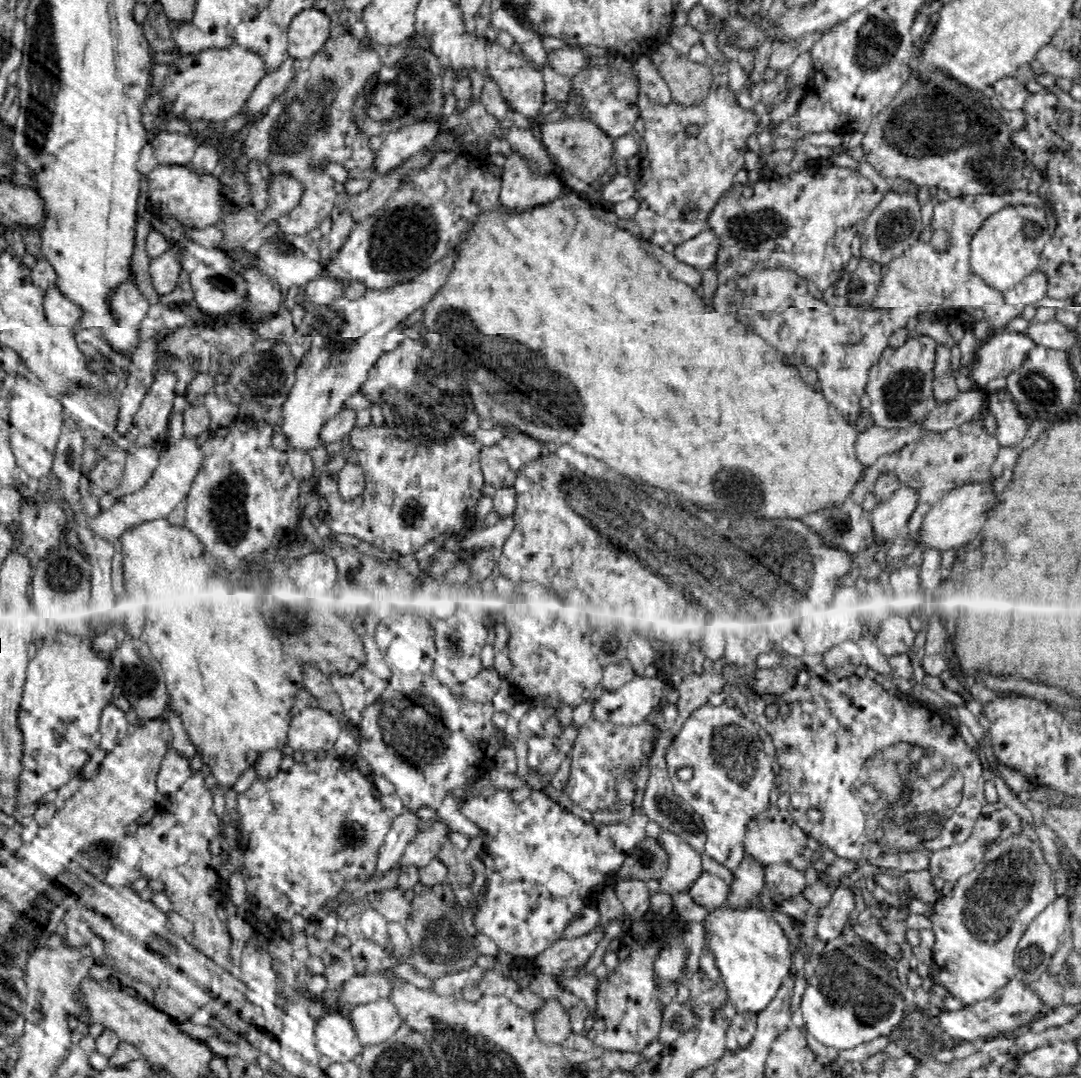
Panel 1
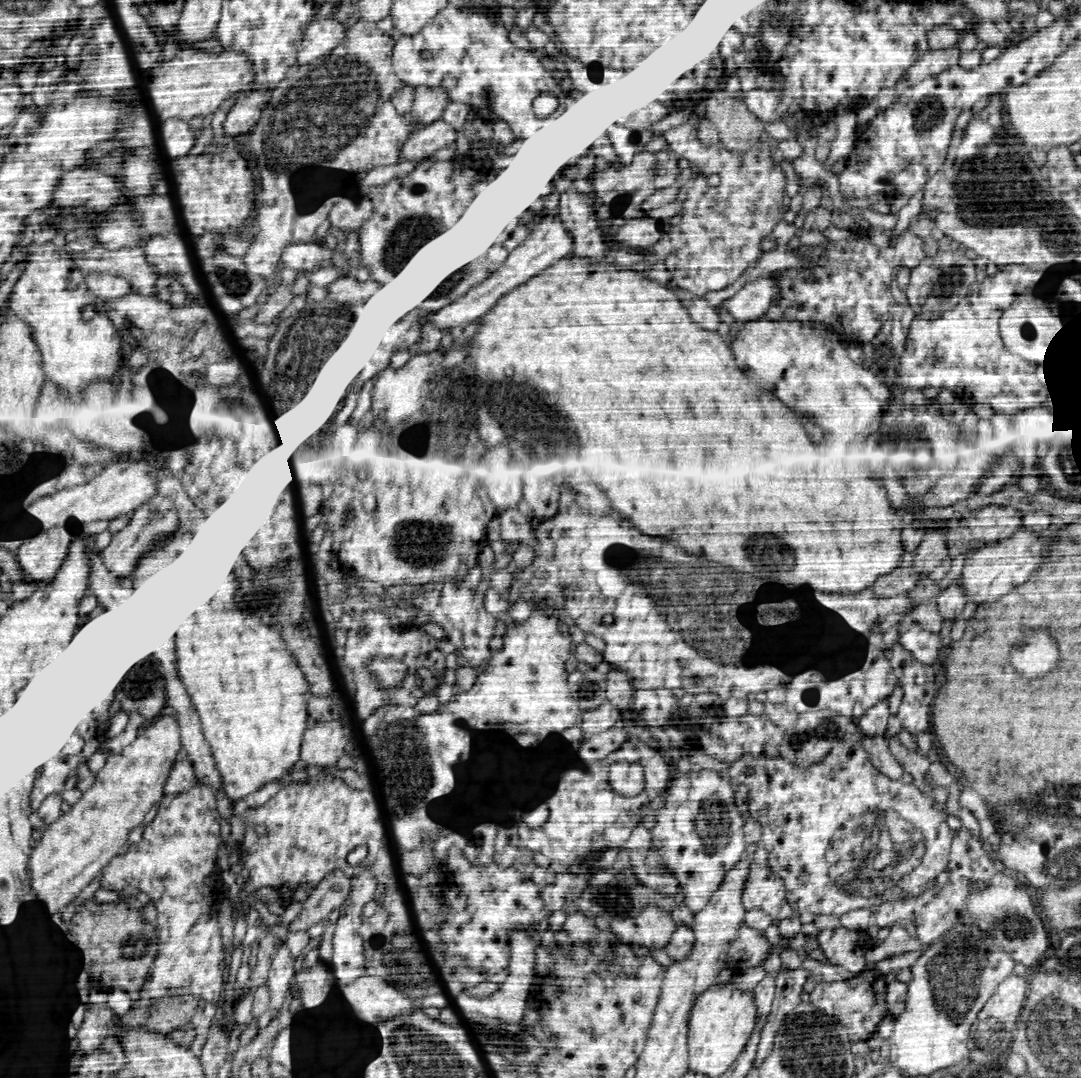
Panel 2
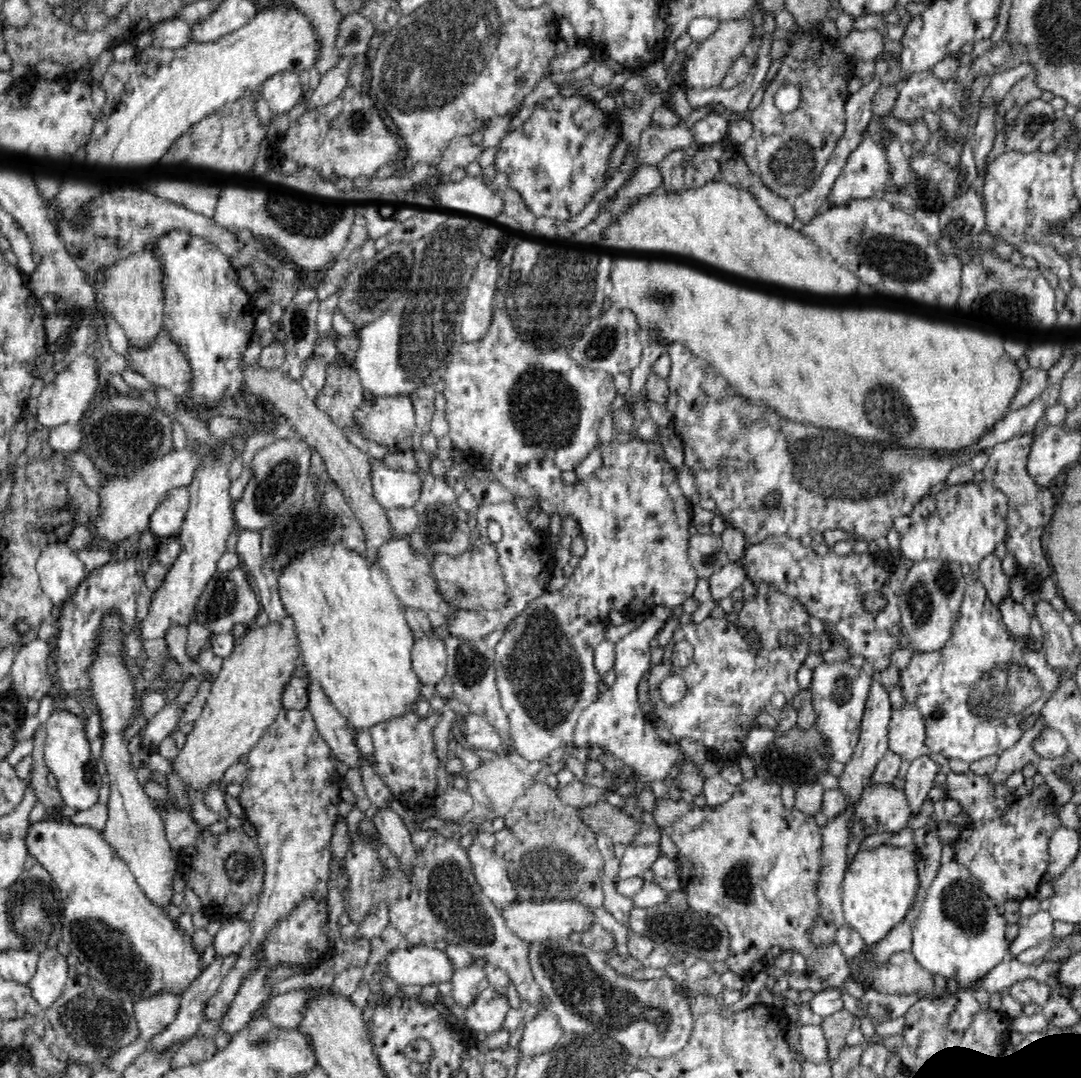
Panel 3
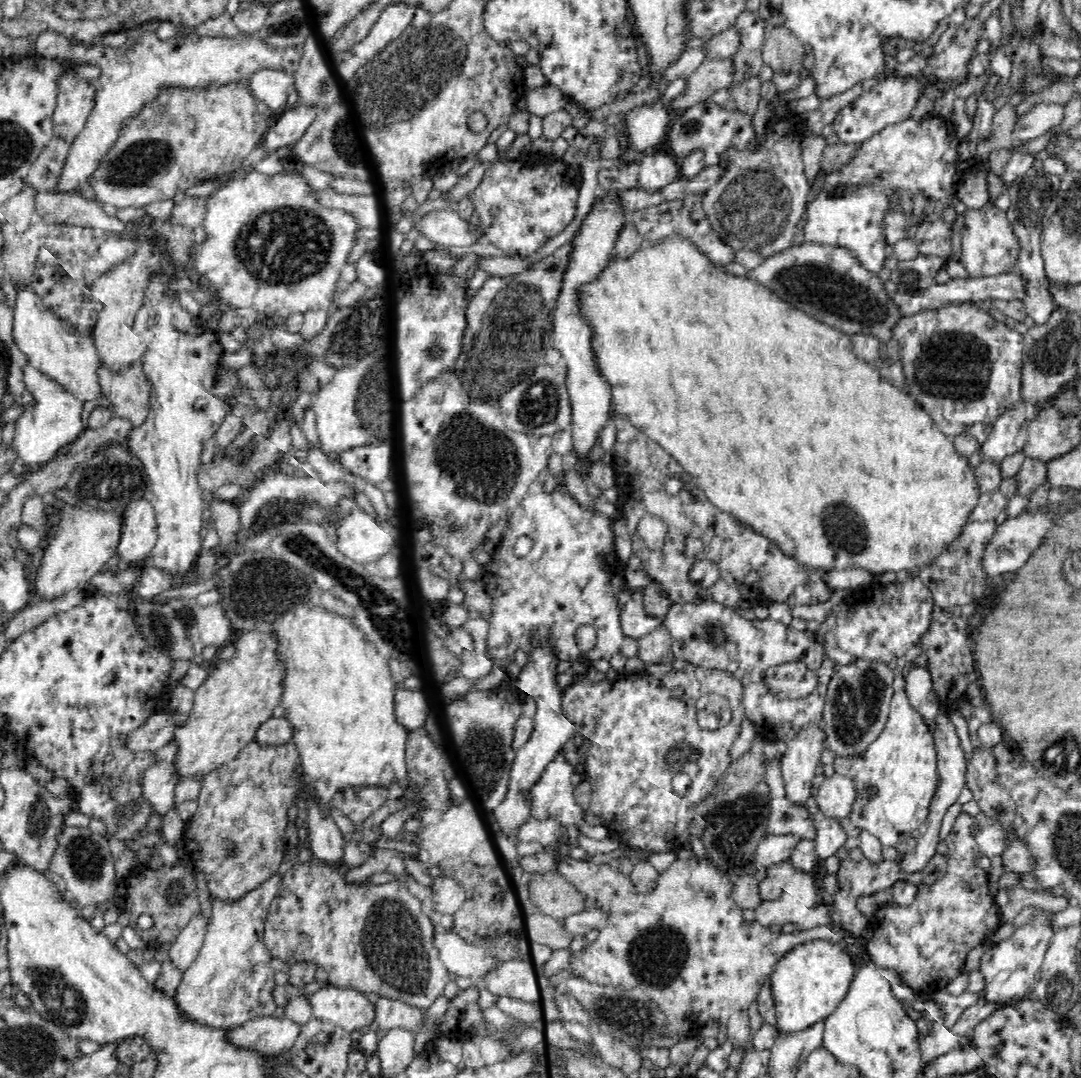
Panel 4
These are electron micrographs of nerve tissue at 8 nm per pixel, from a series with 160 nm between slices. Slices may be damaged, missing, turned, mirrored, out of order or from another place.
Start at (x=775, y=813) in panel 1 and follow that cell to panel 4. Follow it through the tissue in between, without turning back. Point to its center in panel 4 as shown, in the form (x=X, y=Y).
(x=837, y=795)

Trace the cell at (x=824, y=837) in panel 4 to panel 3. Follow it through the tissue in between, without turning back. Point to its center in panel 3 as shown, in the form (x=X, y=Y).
(x=920, y=780)

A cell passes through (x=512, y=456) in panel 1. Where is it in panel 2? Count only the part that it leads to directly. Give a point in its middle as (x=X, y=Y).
(x=545, y=497)

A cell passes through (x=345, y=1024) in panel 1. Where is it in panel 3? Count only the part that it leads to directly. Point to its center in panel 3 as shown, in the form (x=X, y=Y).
(x=418, y=965)

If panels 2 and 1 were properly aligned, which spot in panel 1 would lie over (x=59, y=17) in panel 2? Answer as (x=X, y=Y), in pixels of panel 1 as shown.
(x=12, y=46)

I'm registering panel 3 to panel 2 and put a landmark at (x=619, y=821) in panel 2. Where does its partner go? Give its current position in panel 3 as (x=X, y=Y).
(x=750, y=687)

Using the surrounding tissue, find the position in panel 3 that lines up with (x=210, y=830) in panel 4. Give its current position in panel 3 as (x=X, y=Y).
(x=260, y=794)

